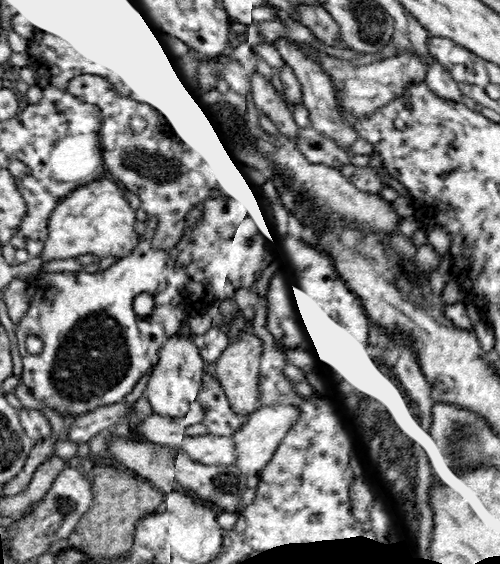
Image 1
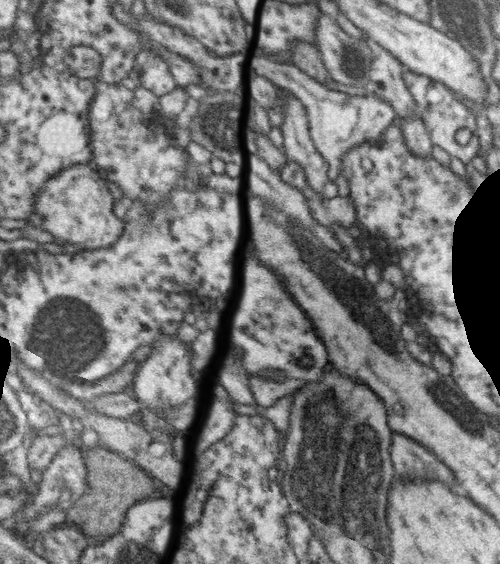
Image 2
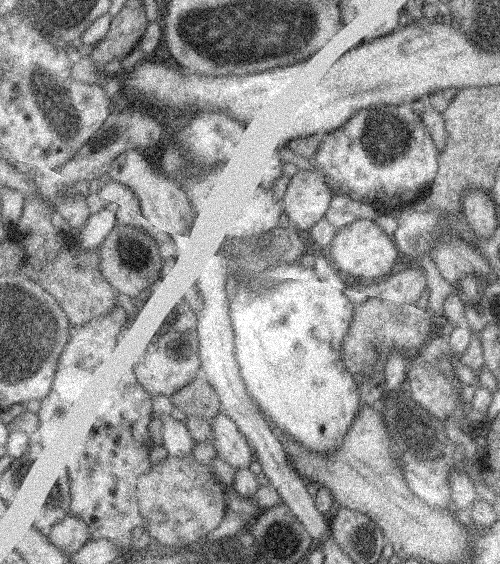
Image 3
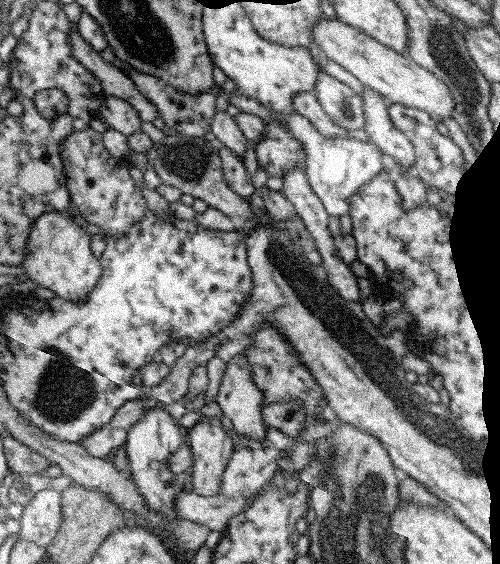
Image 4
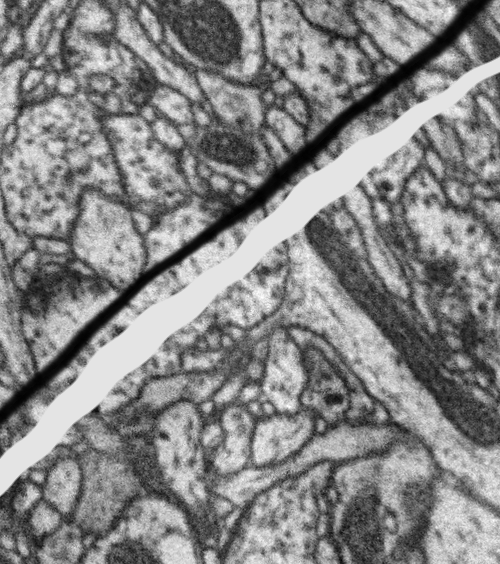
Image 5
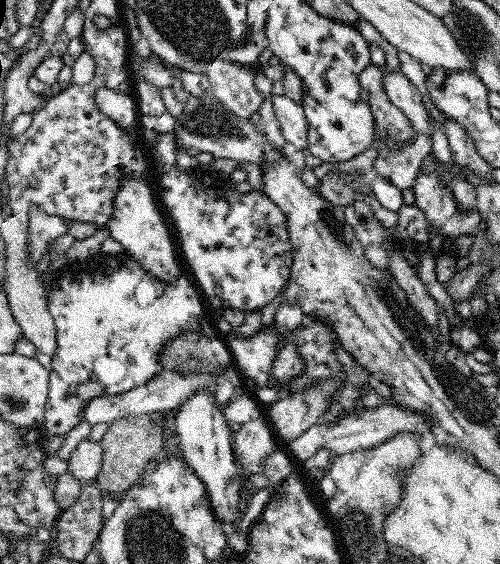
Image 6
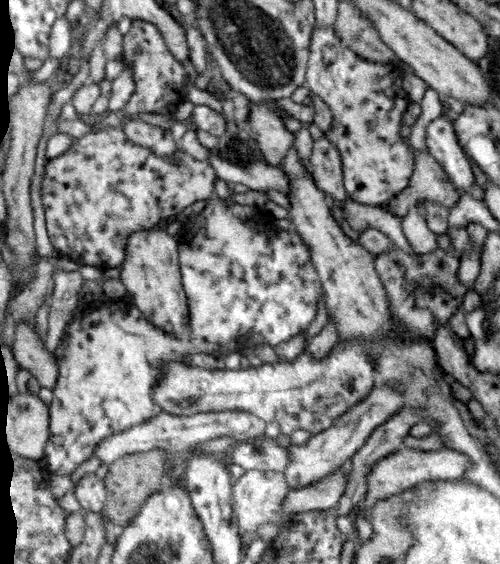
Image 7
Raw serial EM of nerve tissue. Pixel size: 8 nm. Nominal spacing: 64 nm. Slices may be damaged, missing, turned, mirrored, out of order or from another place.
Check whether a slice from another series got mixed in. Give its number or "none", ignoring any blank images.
3

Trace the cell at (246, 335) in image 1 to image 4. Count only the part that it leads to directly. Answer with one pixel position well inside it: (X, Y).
(213, 449)

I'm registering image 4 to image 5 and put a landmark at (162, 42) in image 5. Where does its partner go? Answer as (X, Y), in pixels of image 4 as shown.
(105, 54)

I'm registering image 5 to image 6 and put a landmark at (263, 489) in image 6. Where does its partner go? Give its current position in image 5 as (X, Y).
(235, 514)

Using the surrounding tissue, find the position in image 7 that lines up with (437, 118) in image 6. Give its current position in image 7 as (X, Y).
(473, 162)

